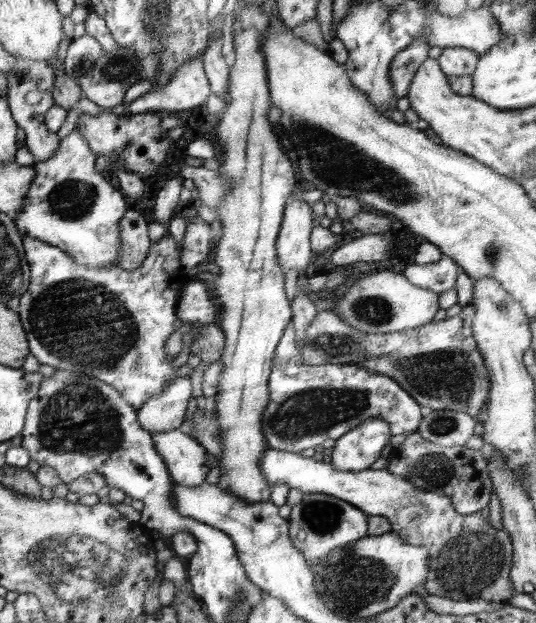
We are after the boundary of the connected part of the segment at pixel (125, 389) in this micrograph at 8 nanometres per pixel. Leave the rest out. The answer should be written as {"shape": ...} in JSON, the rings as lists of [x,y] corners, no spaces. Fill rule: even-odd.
{"shape":[[[166,232],[164,237],[162,237],[160,240],[158,240],[153,247],[151,247],[150,254],[147,254],[146,262],[143,262],[141,267],[137,267],[133,270],[127,270],[124,268],[121,268],[119,265],[107,265],[107,267],[97,267],[97,268],[91,268],[87,267],[87,265],[79,264],[78,261],[74,259],[68,252],[63,252],[63,249],[57,248],[55,245],[47,244],[47,242],[43,242],[43,240],[37,240],[37,238],[31,237],[31,236],[22,236],[23,244],[25,245],[25,251],[26,251],[26,259],[30,261],[30,288],[26,292],[25,295],[20,296],[20,307],[18,315],[22,319],[22,325],[23,328],[26,329],[27,337],[29,338],[29,344],[30,344],[30,352],[37,358],[37,360],[40,362],[40,364],[49,364],[49,366],[53,366],[53,368],[61,369],[61,370],[67,370],[71,372],[78,372],[78,373],[86,373],[87,376],[95,377],[97,380],[102,380],[103,382],[109,383],[110,385],[113,385],[122,395],[125,397],[127,403],[130,405],[133,405],[136,409],[140,409],[143,406],[143,403],[147,402],[147,399],[151,397],[155,397],[155,395],[159,395],[163,389],[167,386],[171,386],[171,382],[174,382],[174,374],[176,378],[176,367],[172,366],[172,361],[175,359],[175,357],[171,357],[171,360],[167,358],[167,354],[165,354],[165,350],[163,350],[163,344],[165,344],[165,340],[167,340],[167,336],[171,334],[171,332],[175,332],[181,326],[181,318],[178,316],[178,302],[179,299],[182,296],[183,291],[183,283],[186,283],[189,281],[188,273],[185,271],[183,272],[183,264],[182,264],[182,248],[181,244],[178,242],[175,242],[173,236],[170,235],[169,232]]]}

